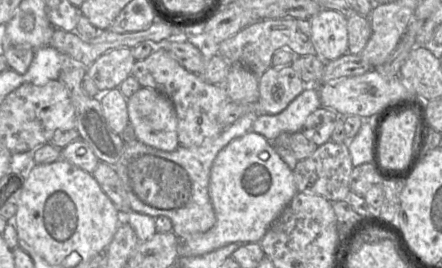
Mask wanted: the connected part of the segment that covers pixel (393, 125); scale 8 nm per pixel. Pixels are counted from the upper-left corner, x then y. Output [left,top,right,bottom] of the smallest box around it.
[379,110,416,173]

